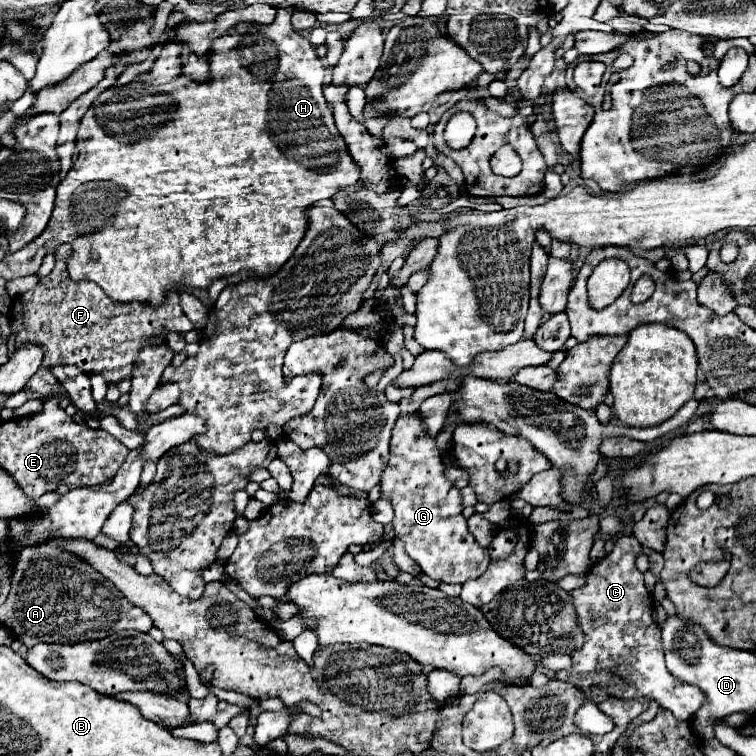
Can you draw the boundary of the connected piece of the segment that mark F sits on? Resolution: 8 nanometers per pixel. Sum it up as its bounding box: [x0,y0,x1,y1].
[8,244,192,400]

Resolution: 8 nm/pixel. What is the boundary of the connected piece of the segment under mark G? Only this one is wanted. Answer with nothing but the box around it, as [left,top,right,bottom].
[382,416,490,584]

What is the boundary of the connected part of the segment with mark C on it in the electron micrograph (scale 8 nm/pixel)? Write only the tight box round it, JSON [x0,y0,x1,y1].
[558,534,706,720]

